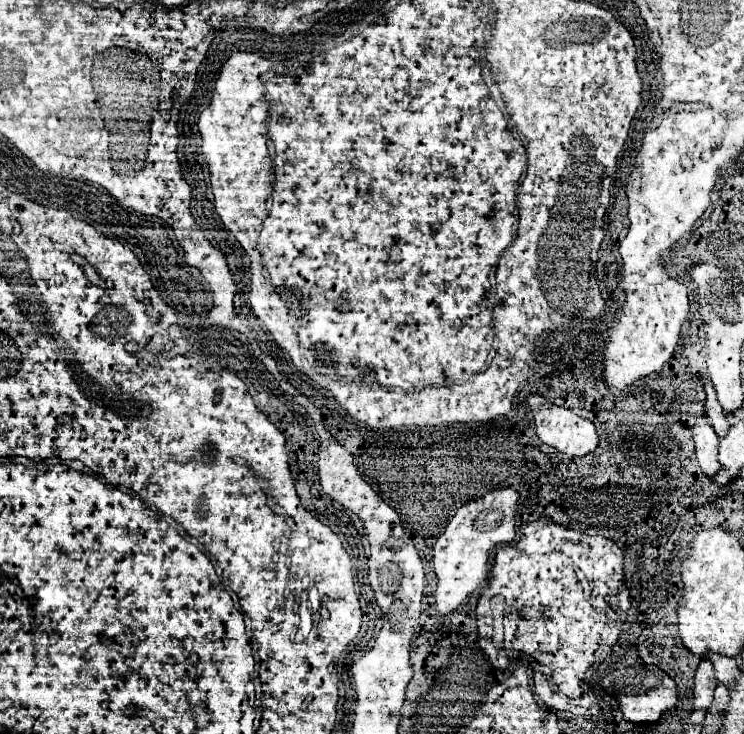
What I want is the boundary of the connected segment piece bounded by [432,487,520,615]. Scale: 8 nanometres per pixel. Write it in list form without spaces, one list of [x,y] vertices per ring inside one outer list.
[[[512,487],[494,489],[480,499],[464,503],[454,517],[448,521],[446,529],[438,537],[432,555],[434,571],[438,577],[436,589],[436,609],[440,615],[457,613],[456,605],[462,605],[466,597],[472,595],[488,579],[488,557],[494,547],[514,541],[516,535],[516,513],[518,513],[520,495]]]

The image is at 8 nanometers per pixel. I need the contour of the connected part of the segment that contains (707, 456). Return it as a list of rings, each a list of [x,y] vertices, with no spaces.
[[[708,421],[694,423],[692,427],[692,439],[696,445],[696,457],[702,469],[720,469],[720,463],[716,461],[718,453],[718,435],[714,433],[712,425]]]

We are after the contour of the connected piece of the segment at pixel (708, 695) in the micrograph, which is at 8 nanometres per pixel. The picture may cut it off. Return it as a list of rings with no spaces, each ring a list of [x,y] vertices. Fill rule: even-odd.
[[[702,661],[696,669],[696,675],[694,675],[694,687],[692,687],[692,697],[694,697],[694,703],[692,707],[694,709],[708,709],[712,705],[712,695],[714,695],[714,689],[716,689],[716,677],[714,677],[714,669],[712,669],[712,663],[710,661]]]

